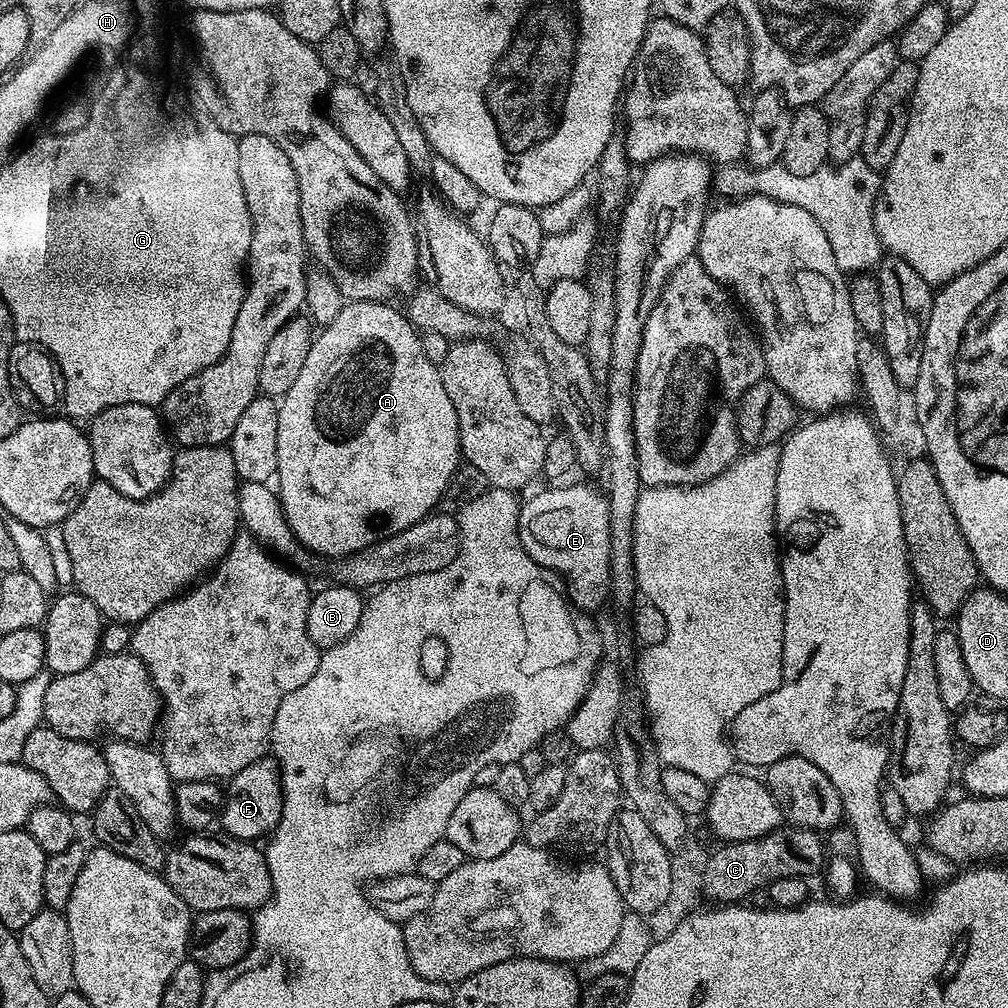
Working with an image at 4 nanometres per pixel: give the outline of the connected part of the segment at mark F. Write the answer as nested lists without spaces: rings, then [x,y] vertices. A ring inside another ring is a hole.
[[[271,755],[262,757],[258,762],[250,762],[246,770],[238,770],[226,784],[224,793],[224,807],[220,809],[218,824],[228,835],[249,842],[259,841],[259,836],[267,837],[276,829],[276,823],[280,821],[282,806],[284,805],[284,791],[280,785],[280,769]]]

